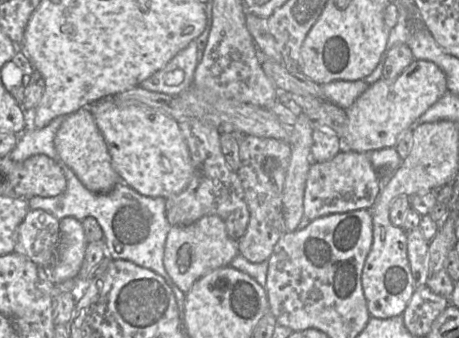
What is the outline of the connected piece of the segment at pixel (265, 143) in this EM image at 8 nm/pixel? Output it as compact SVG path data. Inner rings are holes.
M255 135L239 136L240 167L236 172L241 180L250 218L245 233L238 239L239 254L253 263L260 263L271 256L278 240L287 232L283 213L283 188L291 158L289 142Z

